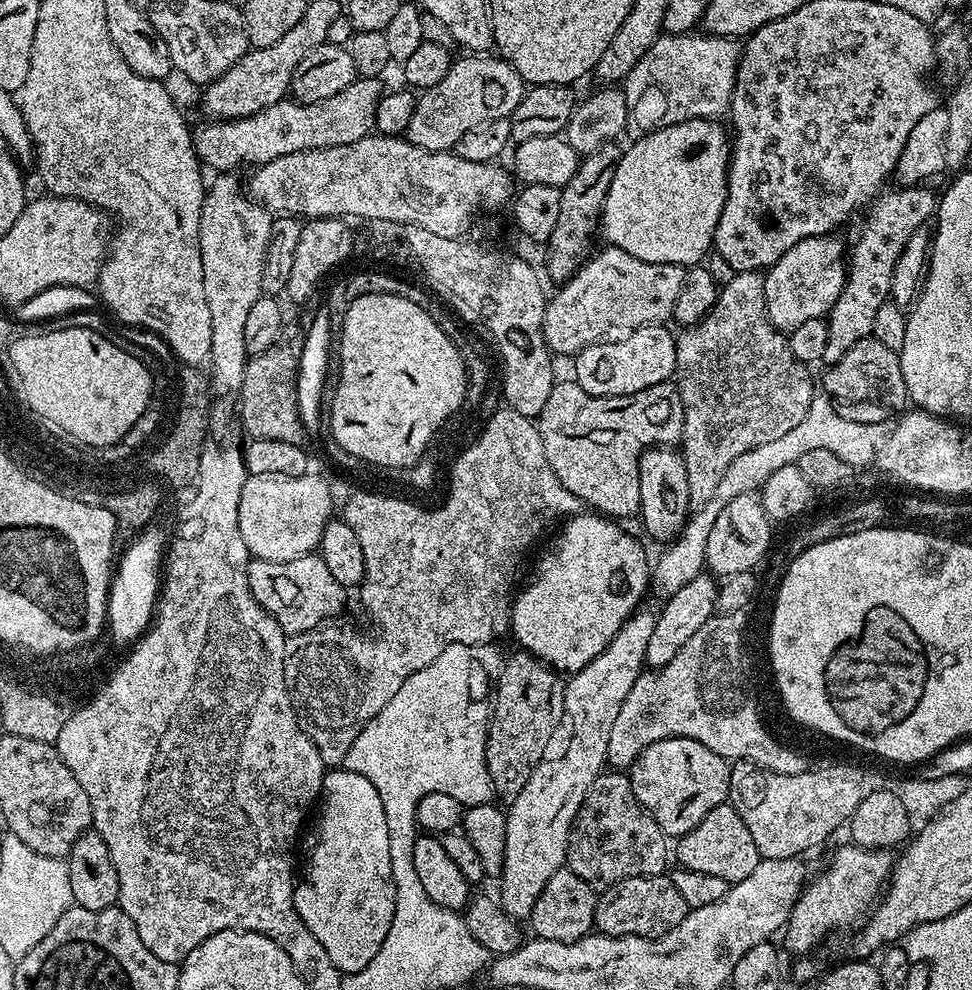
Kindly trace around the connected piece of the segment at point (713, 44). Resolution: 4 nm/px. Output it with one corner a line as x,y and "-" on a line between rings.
662,34
654,42
654,46
650,46
650,50
646,50
646,54
642,58
642,62
638,62
638,66
634,66
634,70
630,70
630,74
624,81
622,81
622,91
624,97
626,98
626,106
628,107
628,128
634,130
637,128
637,133
643,134
645,132
656,132
660,128
665,128
666,126
674,126
678,122
686,122
687,120
695,120
697,118
720,118
720,115
727,113
729,111
730,105
732,103
732,91
734,90
734,82
736,81
736,75
738,74
738,66
740,65
740,54
742,51
741,45
737,43
735,39
729,38
727,36
713,36
711,34
685,34
682,36
673,36
671,34

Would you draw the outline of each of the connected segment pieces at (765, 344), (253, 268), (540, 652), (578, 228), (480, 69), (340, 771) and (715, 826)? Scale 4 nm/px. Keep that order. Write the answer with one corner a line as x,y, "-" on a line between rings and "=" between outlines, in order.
738,272
729,275
728,281
723,281
720,296
716,304
708,311
707,316
694,324
690,328
685,328
676,336
676,371
674,373
674,383
680,392
682,406
684,407
684,439
682,441
682,452
688,462
688,485
690,486
690,498
692,504
699,506
710,502
718,482
722,482
722,474
726,474
726,468
734,458
746,454
746,450
754,450
766,442
774,442
774,438
782,438
786,430
794,430
802,418
806,418
806,410
810,410
810,402
814,395
812,389
812,376
809,365
804,364
798,358
794,358
794,350
790,350
788,336
775,328
768,317
766,308
766,294
764,293
764,277
760,272
=
220,174
217,180
207,185
204,205
200,211
200,253
202,254
202,278
206,286
206,302
210,306
212,319
212,354
210,357
210,384
215,395
227,392
239,393
244,371
249,362
246,350
246,317
250,306
262,294
262,270
266,262
266,250
272,233
273,213
257,202
247,191
240,189
236,174
=
573,514
563,521
560,533
552,540
548,552
544,552
540,556
540,561
536,564
537,576
525,586
521,587
515,593
512,601
512,619
510,621
510,636
520,643
519,647
523,651
528,652
531,656
536,657
543,664
547,664
549,668
560,674
571,674
582,670
594,658
598,658
598,654
602,654
602,650
606,650
606,646
618,634
624,623
632,617
632,613
641,607
640,599
650,592
650,556
644,553
644,548
631,536
628,532
623,532
619,528
615,519
609,518
603,514
588,514
592,516
584,516
585,514
=
610,143
583,157
574,178
570,178
570,182
566,182
560,189
562,203
558,214
558,226
554,226
554,234
550,234
546,242
548,257
544,260
549,278
556,280
555,282
570,279
580,269
585,257
593,251
592,231
595,228
597,231
601,223
606,194
610,190
610,182
614,182
614,170
618,170
620,161
621,149
616,147
615,143
=
464,54
464,57
453,59
450,70
442,82
433,88
425,88
419,93
414,118
410,118
410,126
406,139
414,146
427,152
447,152
455,149
458,138
478,126
482,122
494,122
494,118
509,118
512,112
522,102
526,91
526,82
510,65
496,54
=
343,766
325,771
315,812
316,821
312,829
310,824
302,840
303,847
305,844
308,849
304,856
302,852
304,873
301,876
299,873
296,880
292,895
294,906
302,922
310,926
310,934
322,942
326,954
330,954
330,962
338,966
340,973
357,972
362,970
362,966
370,966
370,958
378,954
386,938
386,930
390,930
390,922
394,918
396,895
390,870
390,834
386,830
386,813
382,811
382,798
378,798
378,790
374,790
374,785
362,778
362,774
351,772
=
727,802
710,810
710,814
706,814
706,818
702,818
702,822
694,826
694,830
690,830
685,836
675,841
674,860
679,867
691,872
714,874
717,878
722,878
729,886
742,882
742,878
747,878
754,871
754,866
758,866
761,862
758,846
754,846
754,838
750,835
750,830
746,830
746,822
738,818
738,810
734,810

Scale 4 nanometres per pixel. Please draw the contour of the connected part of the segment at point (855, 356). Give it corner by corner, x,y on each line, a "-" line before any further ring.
872,335
854,342
854,346
850,346
850,350
838,358
838,362
827,365
826,371
823,391
833,401
864,404
869,400
872,404
889,404
892,408
900,409
909,403
899,352
890,350
890,346
882,346
882,342
875,340

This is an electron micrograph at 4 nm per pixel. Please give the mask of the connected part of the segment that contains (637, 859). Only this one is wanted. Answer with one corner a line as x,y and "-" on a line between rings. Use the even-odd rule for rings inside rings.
605,770
586,790
586,798
578,810
578,814
572,823
572,829
568,835
568,855
566,867
578,878
582,878
594,890
603,890
622,882
626,878
638,878
639,876
665,875
669,860
670,864
670,840
664,835
664,831
654,822
654,818
638,802
638,798
632,789
632,781
623,771

